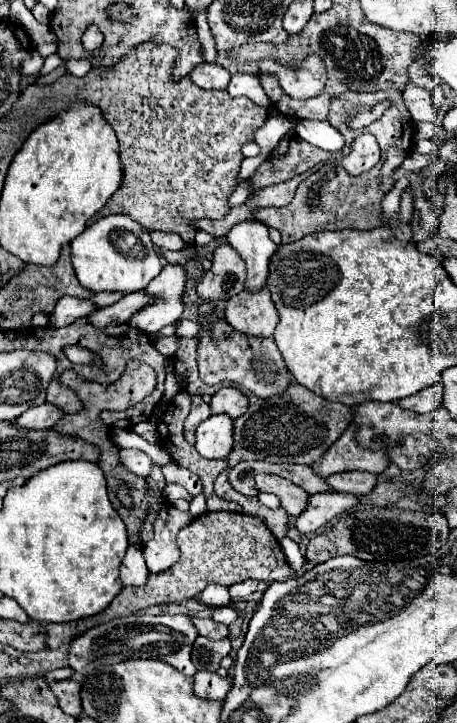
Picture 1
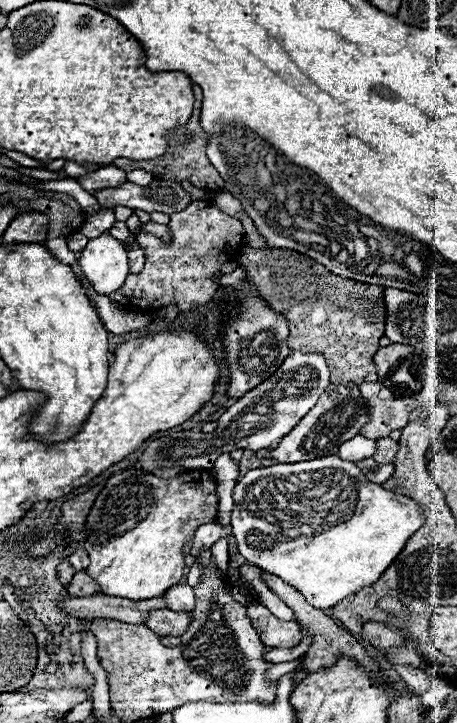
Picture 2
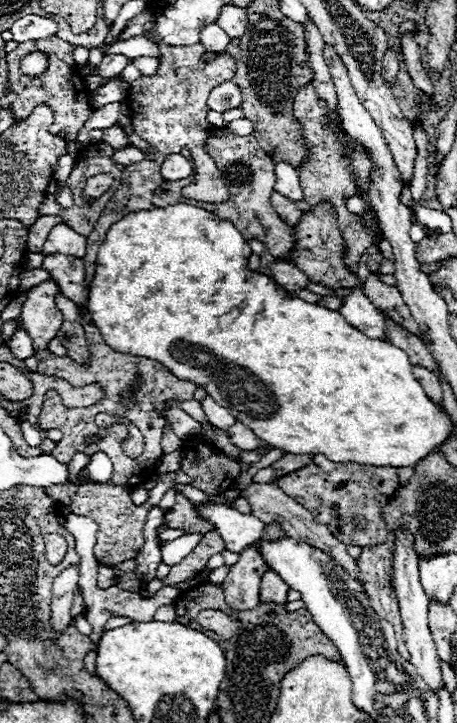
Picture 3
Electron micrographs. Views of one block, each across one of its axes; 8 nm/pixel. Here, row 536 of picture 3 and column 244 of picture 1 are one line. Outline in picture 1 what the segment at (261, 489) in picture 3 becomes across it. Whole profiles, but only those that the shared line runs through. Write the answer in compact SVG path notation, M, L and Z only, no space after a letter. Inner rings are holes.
M242 290L226 302L224 318L236 332L256 338L272 338L278 324L278 312L268 290L262 290L262 294L246 294Z

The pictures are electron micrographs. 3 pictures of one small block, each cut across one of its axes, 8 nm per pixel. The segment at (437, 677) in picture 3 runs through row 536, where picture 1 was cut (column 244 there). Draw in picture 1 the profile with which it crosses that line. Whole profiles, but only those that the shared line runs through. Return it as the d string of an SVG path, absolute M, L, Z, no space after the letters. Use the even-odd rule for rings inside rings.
M234 386L220 388L210 402L212 414L228 414L230 418L238 418L248 410L248 398Z

